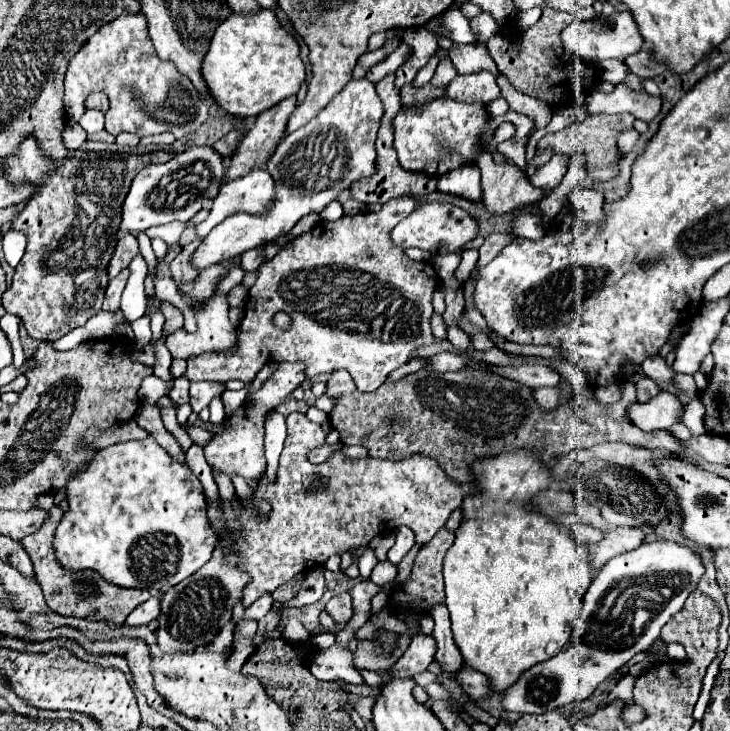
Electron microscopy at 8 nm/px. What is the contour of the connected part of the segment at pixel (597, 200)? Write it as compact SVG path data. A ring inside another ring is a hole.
M591 185L587 187L577 187L569 193L569 201L575 207L575 215L577 219L585 221L585 223L597 223L603 219L605 213L601 213L601 205L603 205L603 193Z

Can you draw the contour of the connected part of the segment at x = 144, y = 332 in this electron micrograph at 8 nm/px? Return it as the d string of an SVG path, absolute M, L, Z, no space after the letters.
M143 315L141 319L137 319L135 323L131 323L133 331L135 331L135 341L145 345L151 339L151 329L149 329L149 317Z

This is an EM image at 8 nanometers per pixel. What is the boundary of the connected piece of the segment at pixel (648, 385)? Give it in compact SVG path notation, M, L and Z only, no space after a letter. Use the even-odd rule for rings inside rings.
M639 379L639 381L635 383L635 389L637 389L637 395L641 395L641 401L643 401L643 403L649 401L649 397L653 397L653 395L659 393L659 391L657 391L657 385L655 385L651 379Z

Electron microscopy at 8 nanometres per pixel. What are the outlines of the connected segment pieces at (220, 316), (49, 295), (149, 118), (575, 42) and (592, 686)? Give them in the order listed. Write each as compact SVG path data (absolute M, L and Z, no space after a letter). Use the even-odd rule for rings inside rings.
M237 265L237 267L231 267L229 269L229 275L225 275L225 279L219 283L219 291L217 295L213 295L213 301L205 303L205 307L201 307L201 311L195 311L195 317L197 317L197 331L193 335L185 333L183 329L175 331L173 335L167 337L167 349L171 353L171 357L177 357L177 359L191 359L191 357L197 357L197 355L203 355L203 353L233 353L237 349L237 331L235 327L229 323L229 305L227 305L227 297L225 293L239 285L243 281L243 269Z
M27 137L19 145L19 155L3 165L3 173L13 181L33 181L37 183L37 193L29 197L27 207L13 219L13 229L27 235L27 249L19 265L11 287L3 293L3 307L7 313L17 315L27 329L29 337L39 341L55 341L75 327L85 325L93 315L101 311L107 277L105 265L113 255L117 243L117 229L121 221L121 203L129 191L129 183L143 169L143 155L121 155L121 153L91 153L91 151L69 151L67 159L59 169L51 165L49 159L41 155L33 137Z
M141 13L119 15L73 55L65 73L65 111L69 119L77 119L85 111L83 99L93 91L103 91L109 97L105 131L111 135L125 131L143 137L169 131L181 139L205 123L209 115L209 101L201 97L193 83L183 73L177 73L171 61L161 61L155 55Z
M615 11L609 17L599 17L599 19L589 19L589 21L575 19L569 27L565 27L561 31L561 43L569 57L577 57L585 63L597 65L599 61L609 59L609 57L623 61L627 55L641 51L643 39L641 39L637 25L633 23L633 17L629 15L629 11Z
M667 539L643 543L633 551L609 559L585 593L583 609L577 617L575 635L571 635L567 647L549 661L535 665L535 711L531 713L545 713L557 707L565 707L569 703L585 701L599 687L599 683L603 683L609 675L623 667L631 657L635 657L641 651L647 651L659 637L661 627L683 609L685 599L697 589L697 583L703 577L703 573L705 567L699 553L695 553L683 543Z

